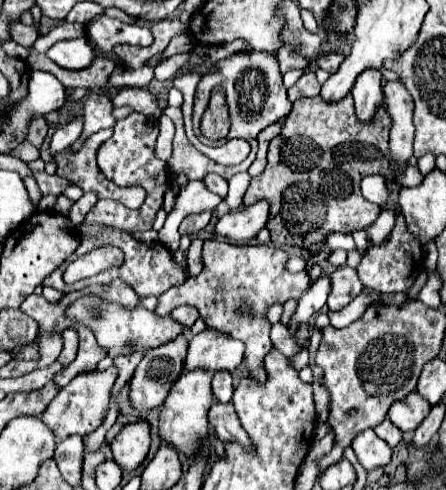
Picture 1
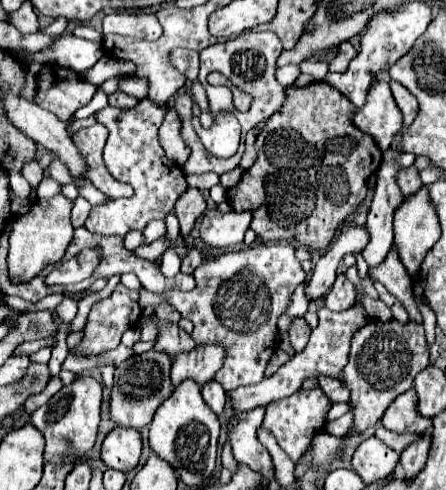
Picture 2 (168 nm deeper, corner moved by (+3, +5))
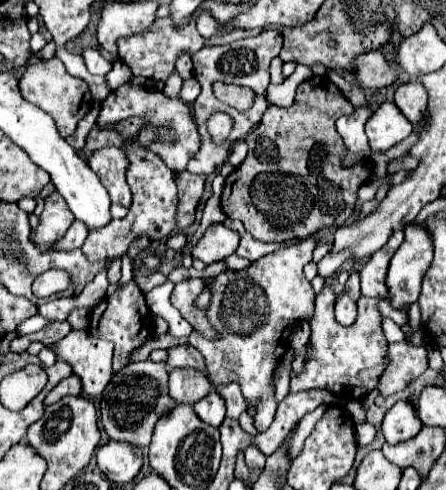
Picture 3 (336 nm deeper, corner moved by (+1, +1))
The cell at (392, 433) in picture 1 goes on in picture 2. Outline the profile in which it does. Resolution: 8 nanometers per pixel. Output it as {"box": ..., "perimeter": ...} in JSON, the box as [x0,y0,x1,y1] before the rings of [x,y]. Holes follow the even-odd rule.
{"box":[376,427,418,453],"perimeter":[[[380,427],[380,429],[376,429],[376,437],[378,437],[380,441],[384,441],[390,449],[394,449],[396,453],[400,453],[400,451],[404,451],[418,435],[400,435],[400,433],[392,433],[392,431]]]}

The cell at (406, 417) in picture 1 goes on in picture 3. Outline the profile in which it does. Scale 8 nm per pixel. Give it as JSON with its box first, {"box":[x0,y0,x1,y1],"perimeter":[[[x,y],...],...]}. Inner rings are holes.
{"box":[382,399,422,445],"perimeter":[[[408,399],[396,401],[382,421],[382,433],[390,445],[412,439],[420,429],[422,421],[418,419],[418,413]]]}

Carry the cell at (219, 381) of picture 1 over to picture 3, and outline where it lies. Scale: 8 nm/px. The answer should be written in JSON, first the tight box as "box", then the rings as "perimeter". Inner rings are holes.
{"box":[194,391,226,427],"perimeter":[[[210,391],[204,399],[196,401],[194,411],[202,421],[206,421],[208,425],[214,425],[214,427],[218,427],[226,417],[224,399],[216,391]]]}

